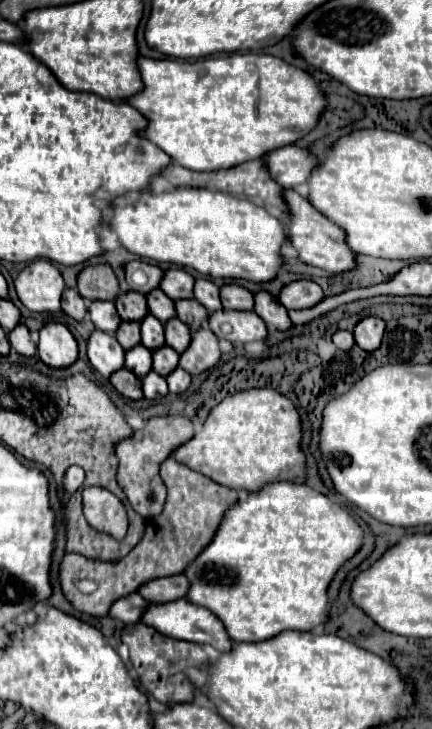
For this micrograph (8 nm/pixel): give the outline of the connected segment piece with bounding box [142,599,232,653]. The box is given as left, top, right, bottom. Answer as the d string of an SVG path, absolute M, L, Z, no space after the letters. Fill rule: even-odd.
M178 599L174 603L164 603L164 605L152 603L148 607L148 611L144 613L142 623L148 623L150 627L158 627L158 631L168 637L176 637L176 639L192 641L192 643L200 643L200 645L212 645L220 653L228 653L232 649L232 639L224 627L224 623L216 615L212 615L212 611L208 611L206 607L198 607L188 599Z

